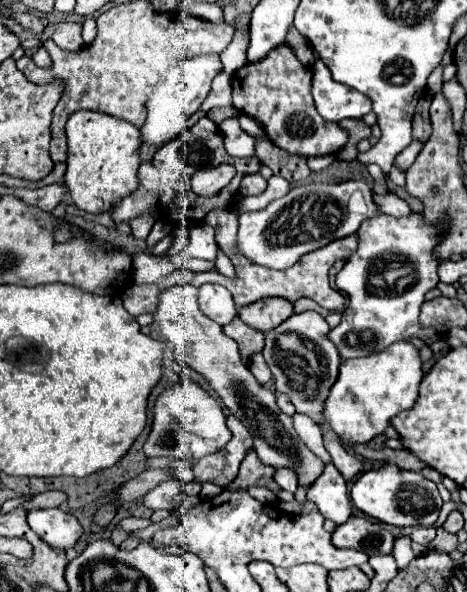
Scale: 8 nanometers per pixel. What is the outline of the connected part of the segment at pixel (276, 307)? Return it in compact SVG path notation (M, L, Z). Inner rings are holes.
M280 298L258 300L256 304L244 306L238 310L238 318L254 330L268 332L280 326L288 316L292 316L292 302Z

